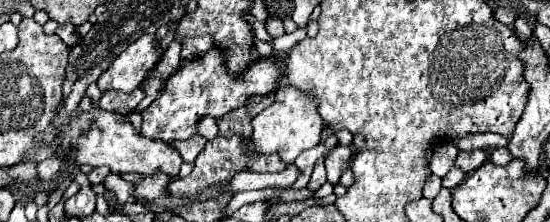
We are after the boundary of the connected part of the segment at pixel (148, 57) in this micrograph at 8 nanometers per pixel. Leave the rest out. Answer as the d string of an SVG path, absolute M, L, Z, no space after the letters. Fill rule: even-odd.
M142 35L138 41L130 43L100 75L100 79L96 81L98 87L102 91L112 89L132 93L158 61L154 41L156 41L154 35Z

